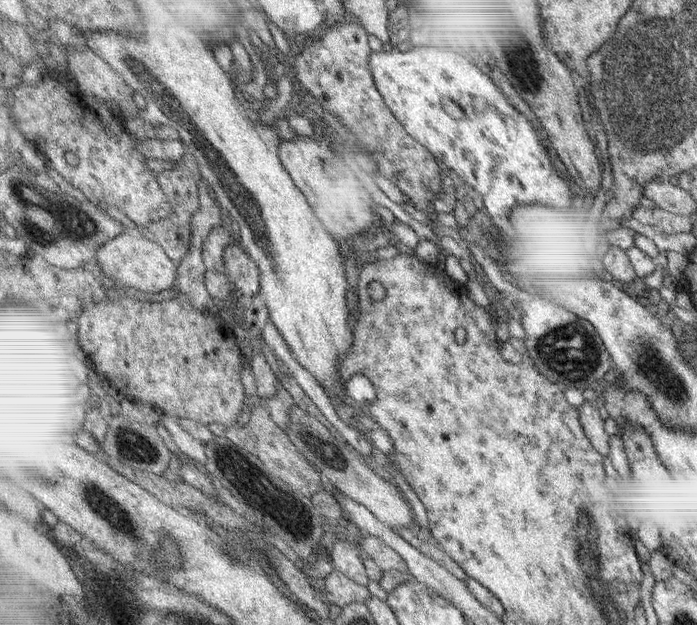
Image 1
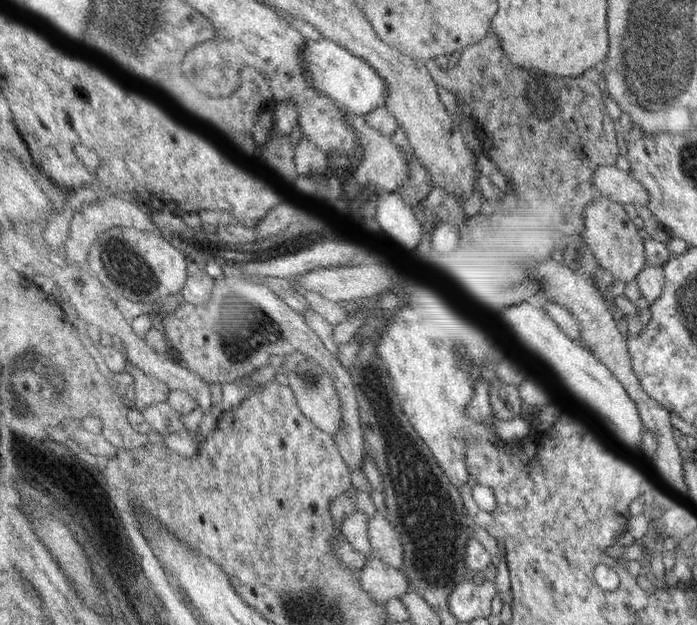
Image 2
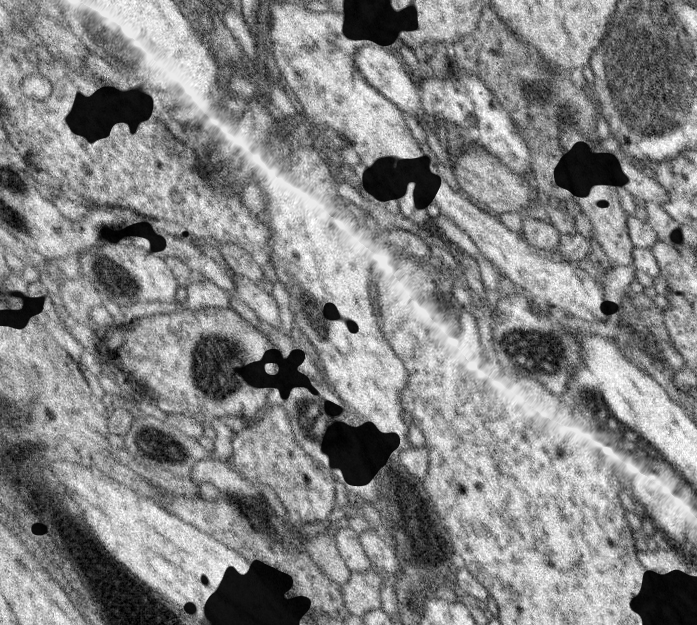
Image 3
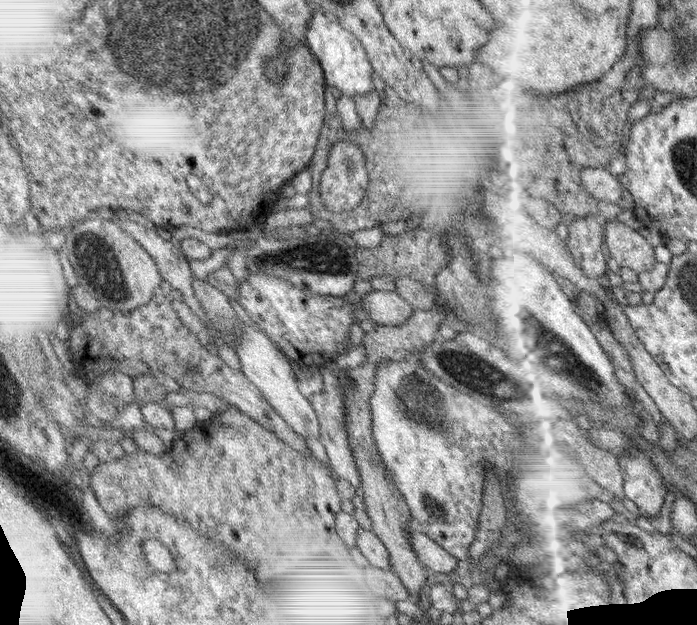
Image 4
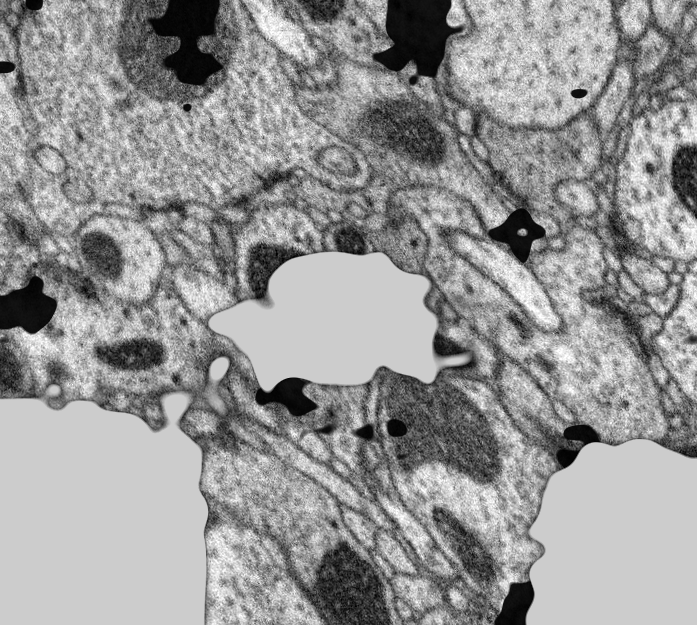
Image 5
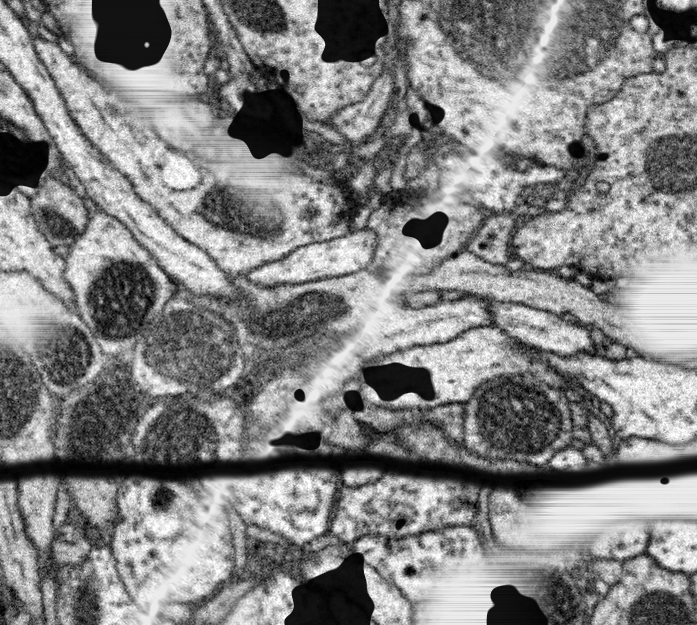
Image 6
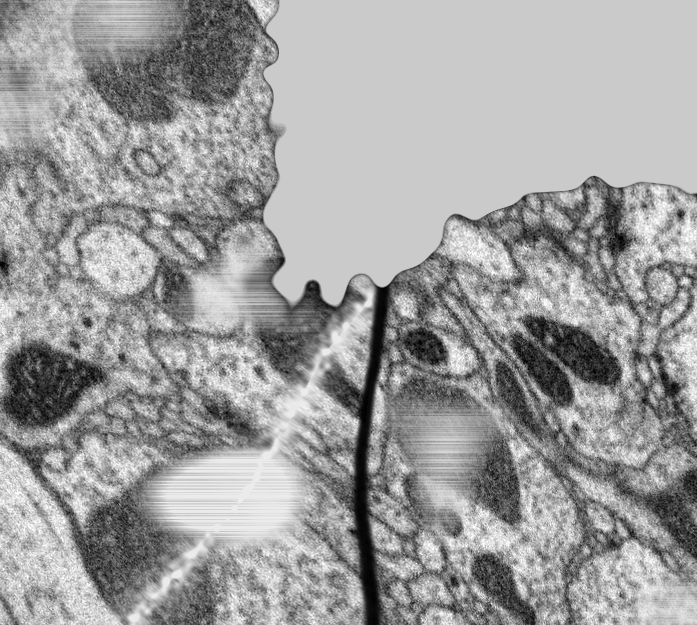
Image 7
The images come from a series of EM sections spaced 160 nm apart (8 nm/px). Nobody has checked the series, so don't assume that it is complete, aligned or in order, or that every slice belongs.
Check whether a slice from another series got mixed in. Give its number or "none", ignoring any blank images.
6

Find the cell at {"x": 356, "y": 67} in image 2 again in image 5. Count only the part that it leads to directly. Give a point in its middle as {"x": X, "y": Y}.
{"x": 271, "y": 14}

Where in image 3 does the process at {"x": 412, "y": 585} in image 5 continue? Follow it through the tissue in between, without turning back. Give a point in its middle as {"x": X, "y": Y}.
{"x": 363, "y": 594}

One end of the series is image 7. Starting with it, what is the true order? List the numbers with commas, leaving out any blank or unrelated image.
7, 5, 4, 2, 3, 1

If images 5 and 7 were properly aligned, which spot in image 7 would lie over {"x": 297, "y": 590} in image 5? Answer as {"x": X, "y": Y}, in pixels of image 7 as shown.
{"x": 313, "y": 587}

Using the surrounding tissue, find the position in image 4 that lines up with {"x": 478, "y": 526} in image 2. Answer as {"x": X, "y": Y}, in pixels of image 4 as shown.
{"x": 451, "y": 536}

